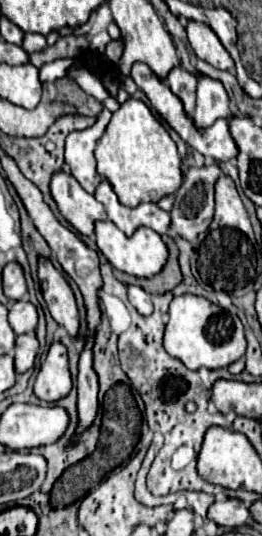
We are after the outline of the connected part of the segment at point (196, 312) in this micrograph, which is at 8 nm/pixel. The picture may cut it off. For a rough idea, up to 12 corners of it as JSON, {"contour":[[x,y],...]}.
{"contour":[[173,297],[165,351],[191,371],[245,355],[237,315]]}

